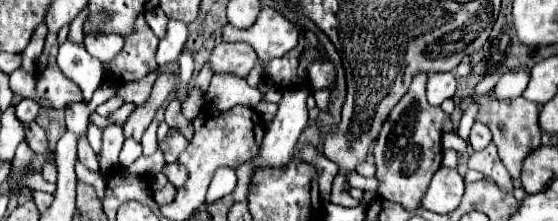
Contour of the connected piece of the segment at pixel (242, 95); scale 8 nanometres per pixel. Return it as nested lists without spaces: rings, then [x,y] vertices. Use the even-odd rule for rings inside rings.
[[[216,73],[206,91],[206,101],[220,111],[226,111],[228,107],[236,105],[254,107],[262,101],[262,97],[264,95],[250,87],[246,79],[236,77],[232,73]]]

